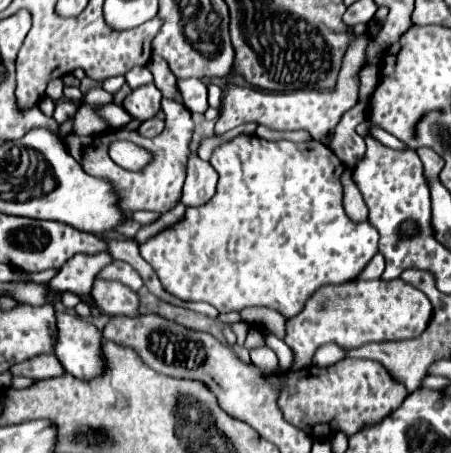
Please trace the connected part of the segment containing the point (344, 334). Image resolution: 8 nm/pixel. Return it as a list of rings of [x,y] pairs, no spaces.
[[[356,279],[344,285],[322,285],[308,299],[302,313],[286,321],[286,345],[294,353],[292,369],[296,371],[312,365],[316,349],[326,343],[336,343],[346,349],[354,349],[374,341],[398,341],[418,337],[428,327],[430,317],[432,317],[430,299],[416,287],[404,283],[402,279],[394,281]]]

